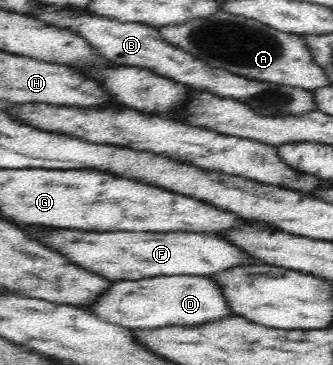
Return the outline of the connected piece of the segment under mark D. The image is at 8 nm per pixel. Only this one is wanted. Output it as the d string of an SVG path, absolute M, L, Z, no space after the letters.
M190 276L150 278L142 282L118 282L98 302L94 314L104 318L106 322L136 330L158 330L164 326L202 326L206 322L220 322L224 318L234 316L230 304L226 302L224 290L216 280Z

